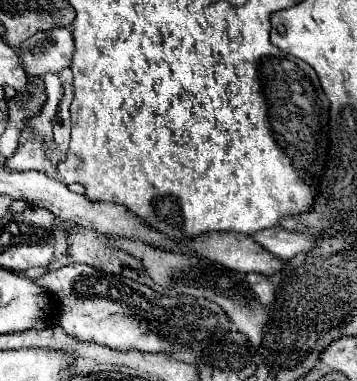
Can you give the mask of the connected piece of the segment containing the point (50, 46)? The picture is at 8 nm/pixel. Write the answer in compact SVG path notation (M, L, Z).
M56 27L52 31L42 31L32 35L28 41L22 43L22 47L18 49L22 55L22 67L28 75L36 75L42 77L48 71L60 73L64 67L70 67L72 61L72 53L74 53L74 39L72 39L72 31L66 27Z

